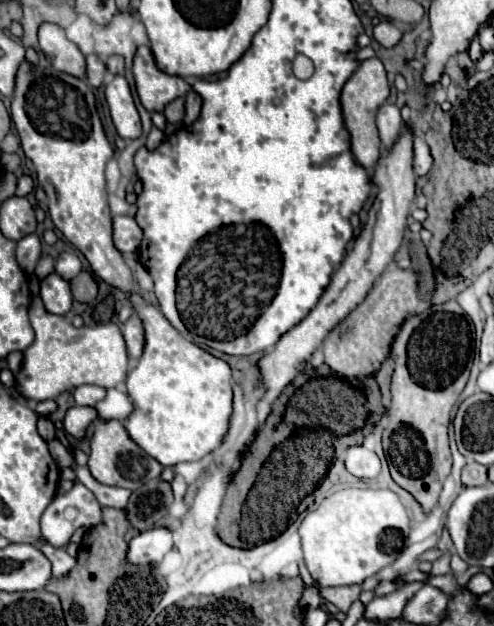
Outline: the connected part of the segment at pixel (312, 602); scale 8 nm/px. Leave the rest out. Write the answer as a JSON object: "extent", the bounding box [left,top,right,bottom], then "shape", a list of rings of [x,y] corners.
{"extent":[301,589,319,609],"shape":[[[305,589],[303,593],[303,599],[301,599],[301,605],[305,609],[317,609],[319,607],[319,595],[317,595],[317,589]]]}

